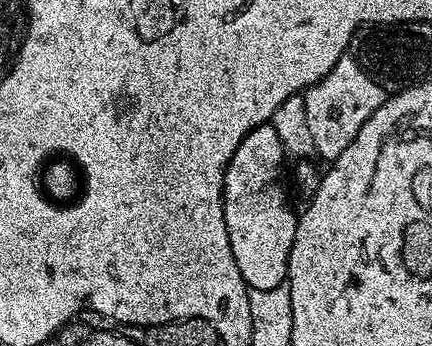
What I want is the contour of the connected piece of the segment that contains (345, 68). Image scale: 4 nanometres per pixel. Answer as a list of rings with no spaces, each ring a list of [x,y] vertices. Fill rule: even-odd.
[[[342,58],[322,80],[309,85],[303,95],[307,106],[307,126],[311,129],[311,139],[315,141],[315,153],[318,157],[322,156],[325,162],[339,158],[339,154],[351,146],[363,122],[367,122],[367,118],[371,118],[371,114],[375,114],[375,110],[379,110],[379,106],[387,99],[387,93],[364,70],[358,68],[356,60],[352,58]]]

